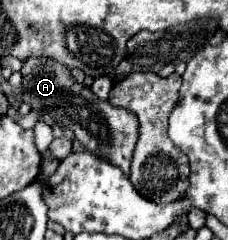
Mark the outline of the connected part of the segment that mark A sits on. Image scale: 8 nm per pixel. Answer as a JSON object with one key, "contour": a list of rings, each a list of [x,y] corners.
{"contour":[[[30,56],[22,62],[22,102],[30,104],[32,110],[40,112],[40,120],[46,124],[58,124],[72,130],[76,140],[94,156],[104,158],[112,166],[118,166],[124,176],[130,170],[132,150],[136,146],[138,118],[124,108],[114,108],[112,104],[96,98],[90,88],[76,82],[70,74],[70,68],[48,58],[48,56]]]}

